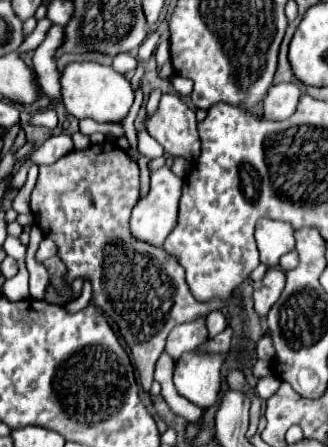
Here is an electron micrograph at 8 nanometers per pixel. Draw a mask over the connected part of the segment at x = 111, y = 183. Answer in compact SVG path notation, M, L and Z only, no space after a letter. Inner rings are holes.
M114 142L72 150L56 164L42 164L38 168L40 174L30 200L36 224L46 238L58 244L58 256L68 266L66 280L72 282L78 276L90 280L90 304L98 306L118 326L140 374L140 384L150 392L154 366L164 352L170 330L214 310L224 310L234 298L216 298L206 304L196 302L184 280L184 268L164 254L162 248L132 238L128 220L138 202L140 170L136 160ZM132 288L136 288L134 298Z

